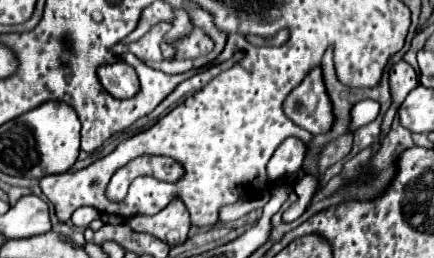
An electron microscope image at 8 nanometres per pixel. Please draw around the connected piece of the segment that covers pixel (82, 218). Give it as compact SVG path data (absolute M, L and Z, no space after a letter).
M84 206L84 208L78 208L74 214L72 214L72 222L74 226L80 226L80 228L86 228L92 220L100 218L100 212L96 208L90 208L90 206Z

